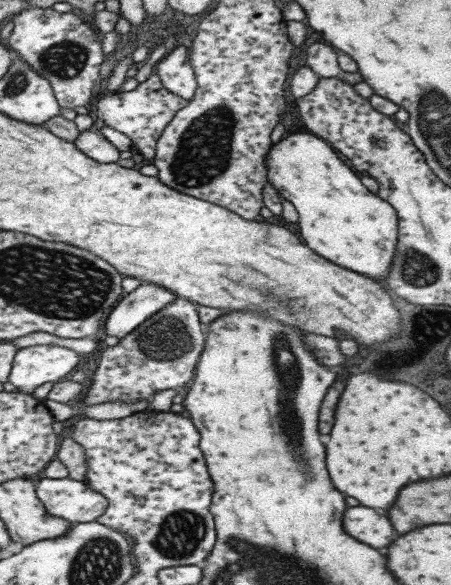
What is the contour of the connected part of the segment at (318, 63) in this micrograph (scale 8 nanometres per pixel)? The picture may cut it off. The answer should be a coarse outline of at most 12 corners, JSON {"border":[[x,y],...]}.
{"border":[[307,46],[307,65],[320,79],[339,78],[350,84],[364,82],[339,68],[331,46]]}

